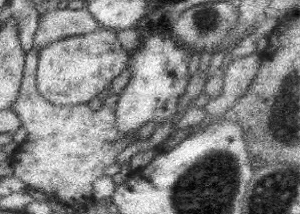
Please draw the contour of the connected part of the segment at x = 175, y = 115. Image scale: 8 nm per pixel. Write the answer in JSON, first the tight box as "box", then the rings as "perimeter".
{"box":[115,34,191,136],"perimeter":[[[151,34],[145,39],[143,47],[130,52],[127,69],[131,77],[128,84],[122,89],[119,100],[115,104],[117,128],[123,136],[138,135],[141,126],[146,122],[155,121],[162,124],[171,119],[179,121],[185,111],[177,111],[179,98],[185,94],[189,73],[191,52],[179,44],[176,38],[163,38],[161,34]]]}

